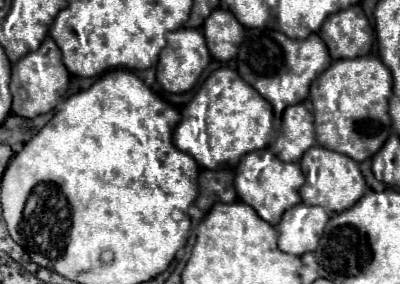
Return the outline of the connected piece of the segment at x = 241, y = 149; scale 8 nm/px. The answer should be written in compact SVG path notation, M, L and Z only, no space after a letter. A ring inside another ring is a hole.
M236 70L212 72L194 100L182 110L182 122L174 130L174 144L190 154L202 168L234 168L252 150L266 148L272 132L272 106Z

